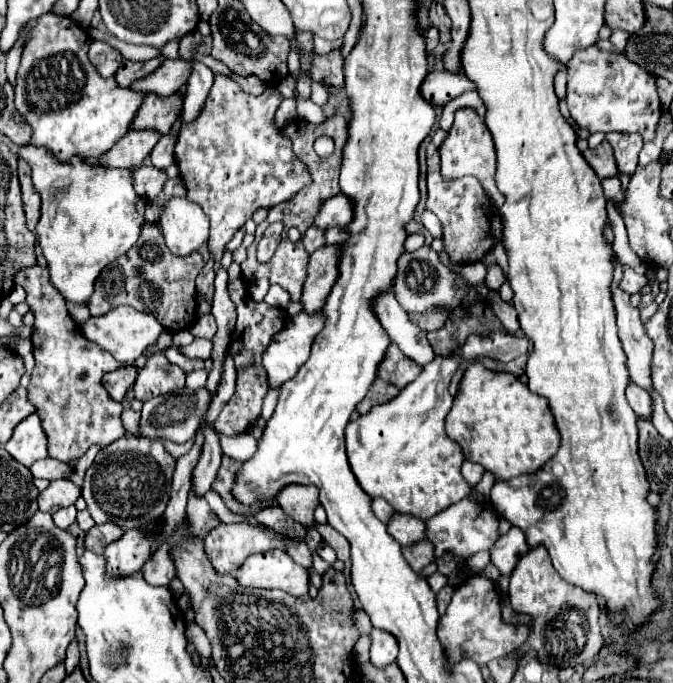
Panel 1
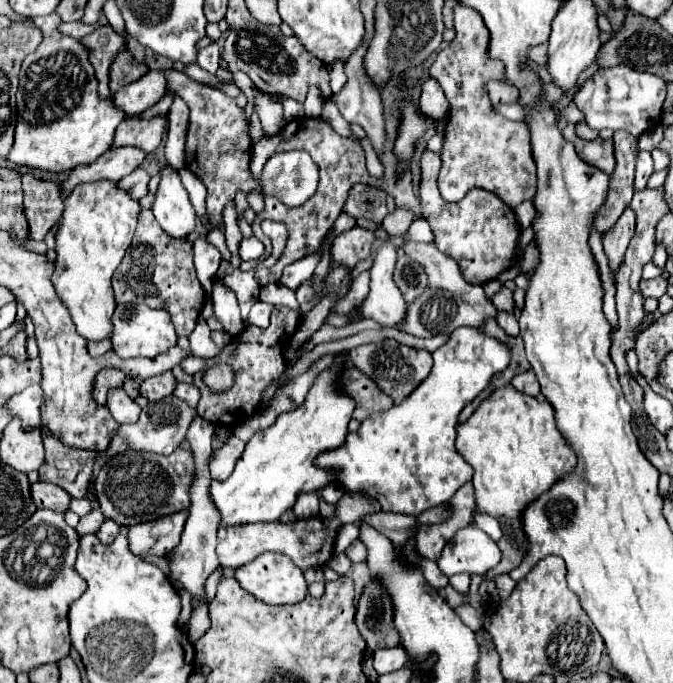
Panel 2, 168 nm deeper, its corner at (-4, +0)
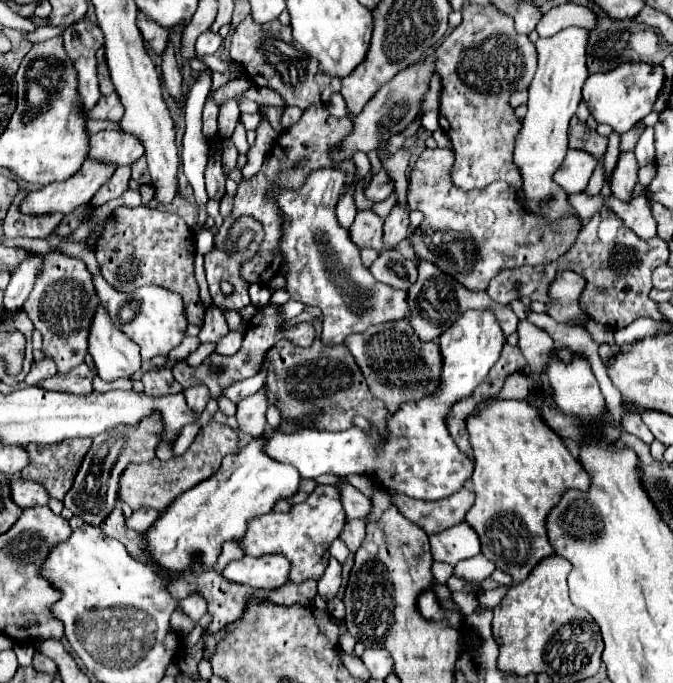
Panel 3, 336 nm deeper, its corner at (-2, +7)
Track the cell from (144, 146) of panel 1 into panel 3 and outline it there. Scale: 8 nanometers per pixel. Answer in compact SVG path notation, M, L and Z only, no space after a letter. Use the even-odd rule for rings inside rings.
M86 160L84 166L72 178L68 178L64 182L48 184L48 186L44 186L40 190L34 190L34 192L26 194L26 198L20 202L20 212L28 214L28 216L44 216L44 214L54 214L54 212L70 214L76 208L88 204L90 198L96 194L96 190L114 174L114 170L116 170L116 166L108 166L108 164L102 164L102 162Z

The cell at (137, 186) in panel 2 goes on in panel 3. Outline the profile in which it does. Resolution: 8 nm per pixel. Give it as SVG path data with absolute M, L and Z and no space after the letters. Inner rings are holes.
M128 166L116 168L116 172L112 174L112 178L108 182L104 182L104 186L100 186L100 190L94 194L92 206L102 206L108 200L120 198L126 192L128 180L130 180L130 168Z

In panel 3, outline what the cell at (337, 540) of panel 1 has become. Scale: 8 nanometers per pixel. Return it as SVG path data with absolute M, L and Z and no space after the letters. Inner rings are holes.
M348 520L344 524L342 534L340 534L340 538L350 548L350 552L356 552L362 546L364 536L366 536L366 522L364 520Z

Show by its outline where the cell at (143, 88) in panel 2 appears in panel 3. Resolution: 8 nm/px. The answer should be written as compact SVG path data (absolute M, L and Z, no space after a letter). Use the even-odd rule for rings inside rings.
M110 94L110 96L102 96L98 100L98 104L88 112L88 118L92 120L110 120L110 122L118 122L122 118L122 104L118 100L116 94Z

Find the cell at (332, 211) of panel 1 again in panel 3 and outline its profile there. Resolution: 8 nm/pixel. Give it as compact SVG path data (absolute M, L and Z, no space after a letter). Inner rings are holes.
M380 170L378 174L374 174L366 186L366 196L374 202L386 200L390 196L390 192L392 192L392 180L388 178L386 170Z

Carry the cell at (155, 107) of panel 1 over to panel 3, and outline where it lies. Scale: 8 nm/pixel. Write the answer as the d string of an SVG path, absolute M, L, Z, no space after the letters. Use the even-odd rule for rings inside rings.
M102 130L88 138L88 158L104 164L130 166L142 154L142 144L130 134L118 134L118 130Z

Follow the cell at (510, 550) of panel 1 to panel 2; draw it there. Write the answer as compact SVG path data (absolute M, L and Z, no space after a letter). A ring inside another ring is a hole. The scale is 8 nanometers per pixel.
M468 525L460 529L444 547L442 557L438 559L438 567L444 575L456 573L478 573L483 579L479 593L486 601L499 602L496 583L487 580L486 571L496 567L502 559L502 551L498 545L478 527Z

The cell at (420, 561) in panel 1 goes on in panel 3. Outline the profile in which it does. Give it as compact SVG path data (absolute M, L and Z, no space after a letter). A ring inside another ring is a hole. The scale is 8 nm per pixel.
M464 486L440 502L416 502L416 498L404 498L404 494L392 494L390 500L408 520L414 520L428 534L434 534L464 520L474 502L474 492Z

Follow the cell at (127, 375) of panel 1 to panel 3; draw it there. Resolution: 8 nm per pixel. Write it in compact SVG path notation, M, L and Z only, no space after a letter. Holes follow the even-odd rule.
M80 364L64 376L56 374L52 378L46 378L46 380L38 382L38 386L44 388L44 390L88 394L88 392L92 392L92 378L94 378L94 368L88 368L86 364Z

